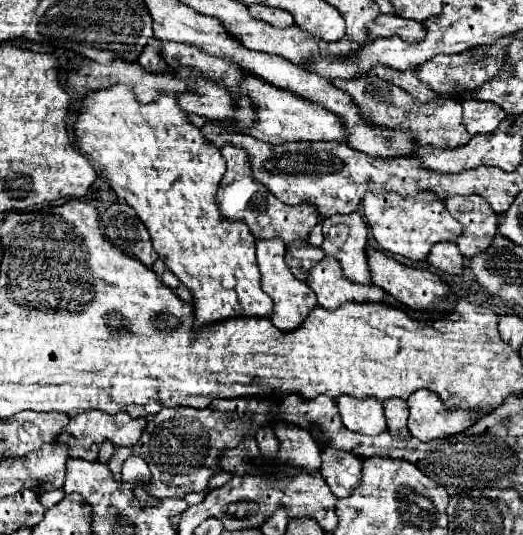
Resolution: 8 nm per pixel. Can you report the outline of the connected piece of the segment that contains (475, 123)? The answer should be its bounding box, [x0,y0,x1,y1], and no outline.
[462,99,506,135]

